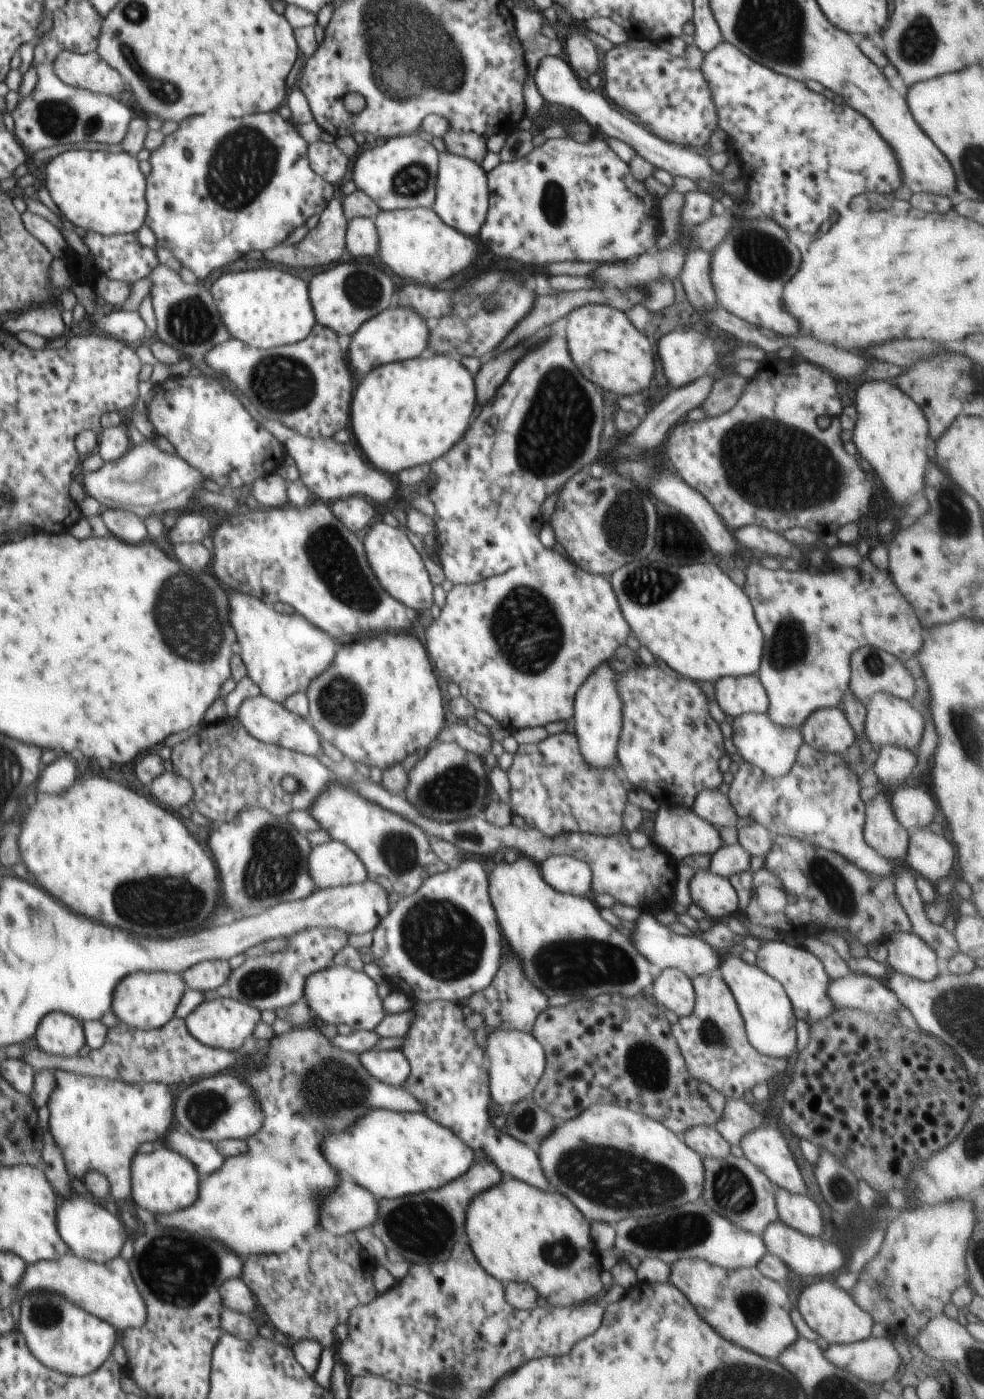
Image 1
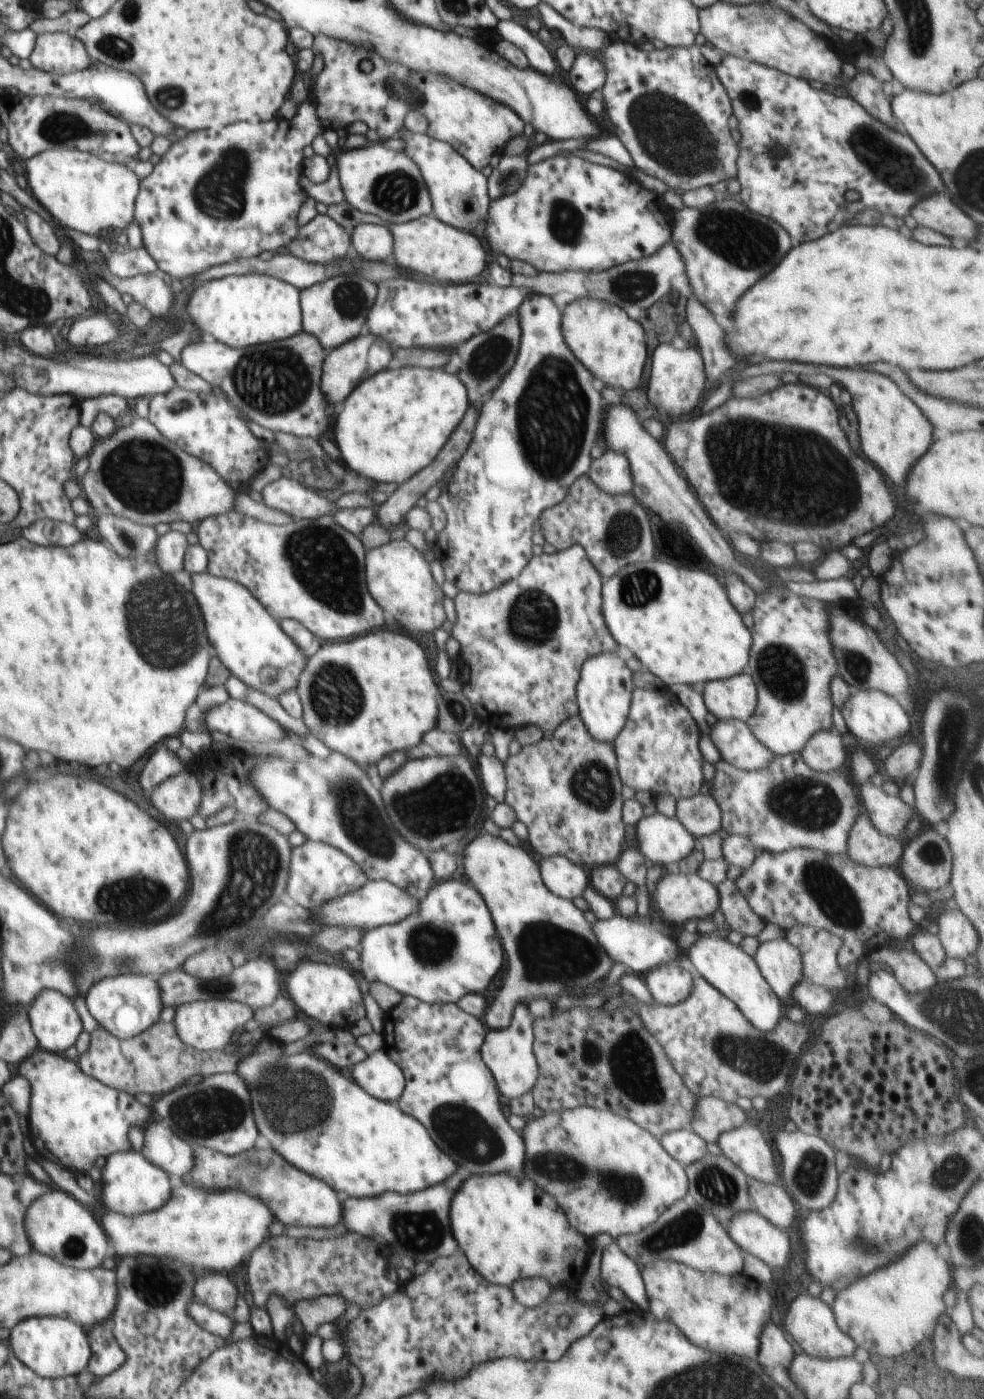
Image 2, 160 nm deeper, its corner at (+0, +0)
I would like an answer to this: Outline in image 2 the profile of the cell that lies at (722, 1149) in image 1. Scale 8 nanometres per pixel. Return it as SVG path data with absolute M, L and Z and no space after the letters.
M691 1128L667 1132L658 1138L662 1148L683 1167L700 1160L706 1153L706 1142Z

